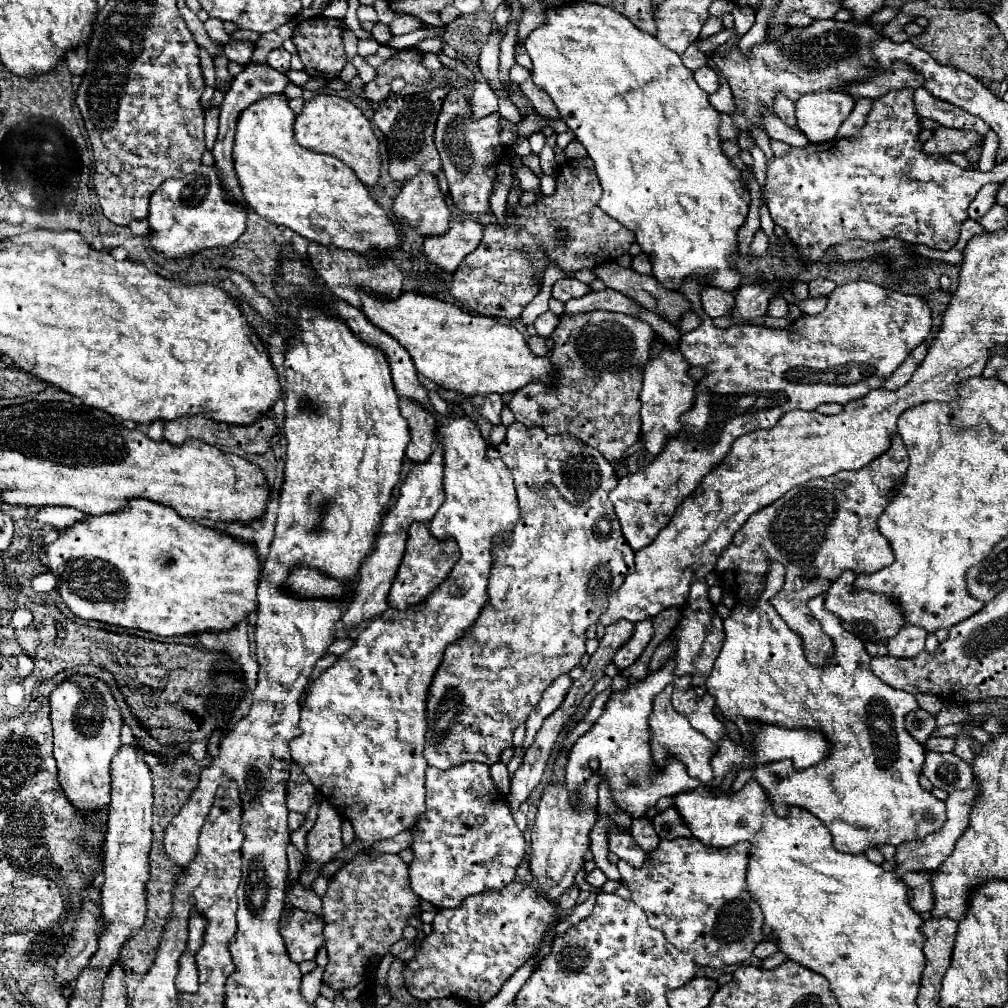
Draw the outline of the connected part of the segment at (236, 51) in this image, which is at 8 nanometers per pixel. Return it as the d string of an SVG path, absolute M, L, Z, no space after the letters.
M230 42L224 46L224 54L230 62L236 64L248 64L250 56L254 52L254 44L252 42Z

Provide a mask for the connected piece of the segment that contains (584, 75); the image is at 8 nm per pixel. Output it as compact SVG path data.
M562 4L560 8L550 8L544 14L546 14L546 24L536 28L534 32L530 32L530 36L524 40L524 48L534 64L532 78L540 88L544 88L550 94L552 102L556 104L556 108L560 112L560 118L568 124L570 130L574 130L576 138L582 142L588 156L594 160L594 168L596 168L596 174L598 174L602 190L604 190L598 206L608 216L612 216L614 220L624 224L636 236L636 242L640 244L640 248L646 256L654 256L654 258L648 258L652 264L652 274L664 288L680 292L682 282L686 278L694 276L694 278L702 278L704 286L714 286L724 292L738 290L742 284L742 276L736 268L730 266L728 258L734 252L738 252L738 230L742 228L742 224L746 222L746 216L748 216L750 192L742 180L742 172L732 164L732 160L722 150L722 138L718 132L720 130L720 114L708 102L708 94L696 84L692 70L688 70L682 64L682 60L676 52L668 50L654 36L640 32L626 16L612 12L612 8L604 8L598 4Z

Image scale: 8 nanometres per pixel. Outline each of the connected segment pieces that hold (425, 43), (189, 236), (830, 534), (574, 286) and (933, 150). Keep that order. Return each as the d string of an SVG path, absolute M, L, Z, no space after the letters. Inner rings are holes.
M440 37L427 38L416 44L416 48L422 52L440 54L443 53L443 41Z
M200 166L184 180L166 180L150 196L148 226L150 248L170 260L178 260L206 248L236 242L246 228L246 208L236 208L236 204L224 200L224 190L220 188L220 180L216 180L216 168Z
M892 438L890 450L886 454L878 456L876 460L872 460L868 466L864 466L856 472L836 472L828 478L810 480L802 486L792 488L790 492L786 492L782 498L778 498L770 506L762 508L760 512L752 514L748 518L748 522L740 528L740 532L736 532L732 544L718 556L714 572L722 580L732 582L732 584L724 584L724 588L728 588L734 594L736 604L744 604L744 606L754 606L756 600L760 598L760 594L764 592L764 584L766 584L764 576L768 572L768 566L772 562L784 564L784 568L786 568L784 586L770 600L770 604L776 608L776 612L782 616L782 620L788 624L788 628L792 628L792 632L800 634L804 656L816 668L824 668L830 662L834 648L832 648L832 640L826 638L822 626L810 614L806 604L810 598L826 594L830 590L832 582L846 570L852 570L856 574L870 574L870 572L876 572L876 570L892 564L892 560L894 560L892 548L888 548L888 542L880 536L876 522L878 522L880 514L884 512L884 508L890 504L890 500L894 496L892 494L894 488L898 488L904 482L906 470L908 470L906 446L900 438Z
M558 280L552 288L552 297L566 303L572 298L582 297L590 292L592 292L590 284L582 284L578 280Z
M940 126L936 128L932 140L924 142L926 154L952 154L952 152L968 152L970 148L982 144L982 136L978 132L966 132L956 128Z

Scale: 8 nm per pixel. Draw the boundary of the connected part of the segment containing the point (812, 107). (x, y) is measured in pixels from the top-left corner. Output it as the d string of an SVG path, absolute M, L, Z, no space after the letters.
M832 90L810 92L800 96L800 100L796 100L796 126L810 142L828 142L836 138L840 124L848 118L852 108L854 108L852 96L844 92L832 92Z

